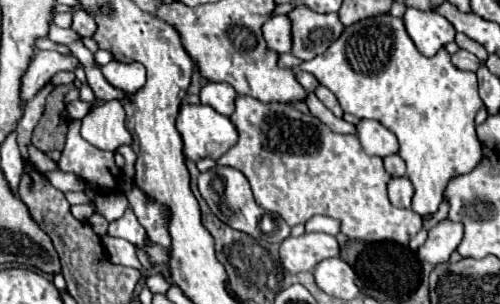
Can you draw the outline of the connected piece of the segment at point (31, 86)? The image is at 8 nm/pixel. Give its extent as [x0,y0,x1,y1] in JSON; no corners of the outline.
[21,50,81,100]

